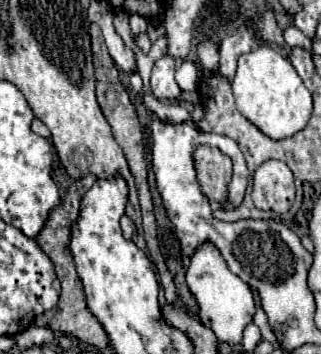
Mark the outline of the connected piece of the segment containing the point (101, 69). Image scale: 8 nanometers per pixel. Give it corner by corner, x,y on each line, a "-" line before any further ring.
95,23
90,24
89,33
91,37
91,48
93,53
93,64
95,64
95,76
97,76
97,102
105,114
105,120
109,122
113,136
117,140
117,144
123,148
125,158
129,162
130,171
135,176
135,184
137,184
137,192
139,192
139,204
141,207
141,218
143,218
143,232
145,232
145,242
147,242
147,250
149,256
153,260
153,264
157,266
157,274
159,274
159,282
165,290
165,298
167,302
175,302
177,300
177,292
175,292
175,284
173,278
165,266
165,260
161,256
159,250
159,240
157,240
157,226
155,226
155,216
153,216
153,202
151,202
151,192
147,181
147,162
145,160
146,143
143,142
143,129
137,118
135,106
129,100
129,94
125,90
125,86
121,84
119,78
119,70
113,62
113,58
107,52
107,46
103,42
103,36
99,26

